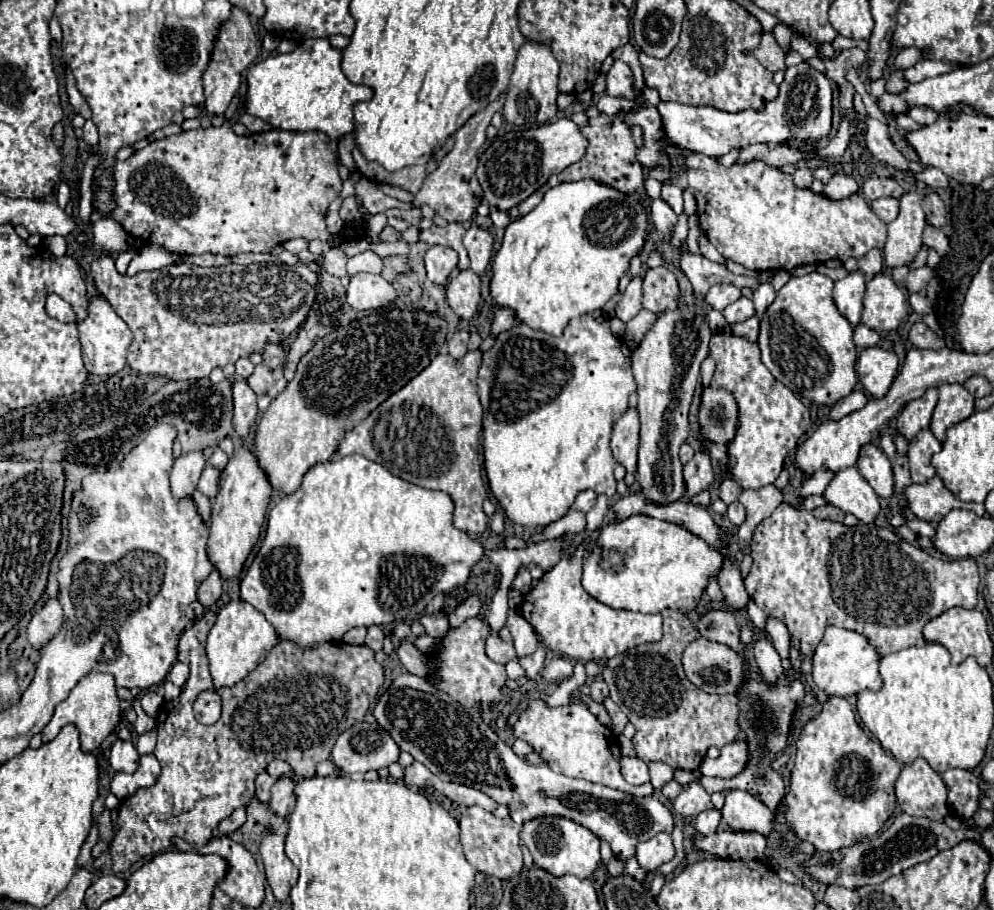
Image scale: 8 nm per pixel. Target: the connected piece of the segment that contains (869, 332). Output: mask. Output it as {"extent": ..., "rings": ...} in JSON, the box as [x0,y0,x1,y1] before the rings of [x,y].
{"extent":[853,323,881,349],"rings":[[[861,323],[861,325],[857,325],[857,327],[855,327],[853,341],[855,341],[855,345],[857,345],[857,347],[865,349],[865,347],[879,345],[879,341],[881,341],[881,335],[879,335],[879,333],[875,333],[873,329],[869,329],[869,327],[865,327],[865,325]]]}

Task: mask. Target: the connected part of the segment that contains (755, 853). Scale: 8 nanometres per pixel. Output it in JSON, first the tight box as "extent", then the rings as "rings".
{"extent":[695,831,765,859],"rings":[[[723,831],[701,837],[695,845],[707,853],[723,859],[761,859],[765,851],[765,837],[757,831]]]}

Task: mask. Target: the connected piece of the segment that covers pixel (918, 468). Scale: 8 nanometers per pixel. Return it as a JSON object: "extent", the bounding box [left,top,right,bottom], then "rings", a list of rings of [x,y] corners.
{"extent":[909,429,941,483],"rings":[[[923,429],[917,439],[909,445],[909,465],[913,483],[927,483],[935,475],[935,467],[931,465],[931,457],[941,451],[941,443],[933,437],[931,429]]]}

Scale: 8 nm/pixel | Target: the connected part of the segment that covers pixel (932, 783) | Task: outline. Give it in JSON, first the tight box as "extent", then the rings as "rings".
{"extent":[895,759,949,821],"rings":[[[925,759],[905,765],[895,783],[897,803],[907,815],[943,821],[949,815],[947,787]]]}

